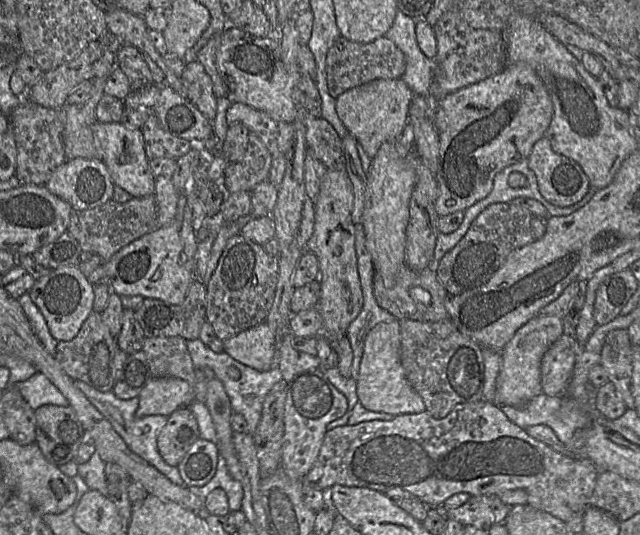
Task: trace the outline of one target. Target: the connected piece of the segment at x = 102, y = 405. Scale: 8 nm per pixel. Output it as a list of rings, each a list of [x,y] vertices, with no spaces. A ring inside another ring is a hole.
[[[78,380],[74,382],[75,386],[84,393],[86,398],[111,423],[114,430],[122,437],[132,452],[136,453],[153,465],[173,483],[177,485],[184,484],[177,466],[167,464],[161,457],[157,447],[157,437],[167,423],[167,415],[148,415],[141,418],[136,418],[135,412],[139,405],[138,397],[134,397],[132,399],[121,399],[118,398],[112,390],[108,392],[101,392],[85,382]]]

